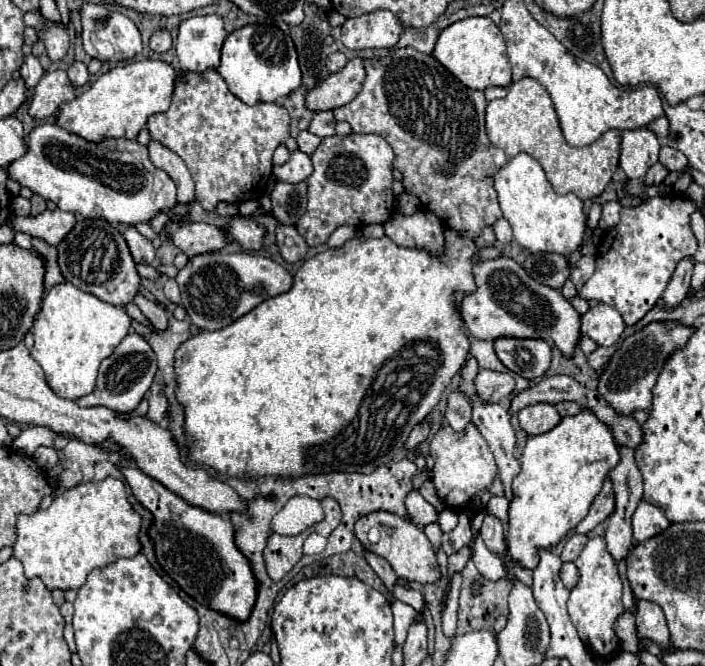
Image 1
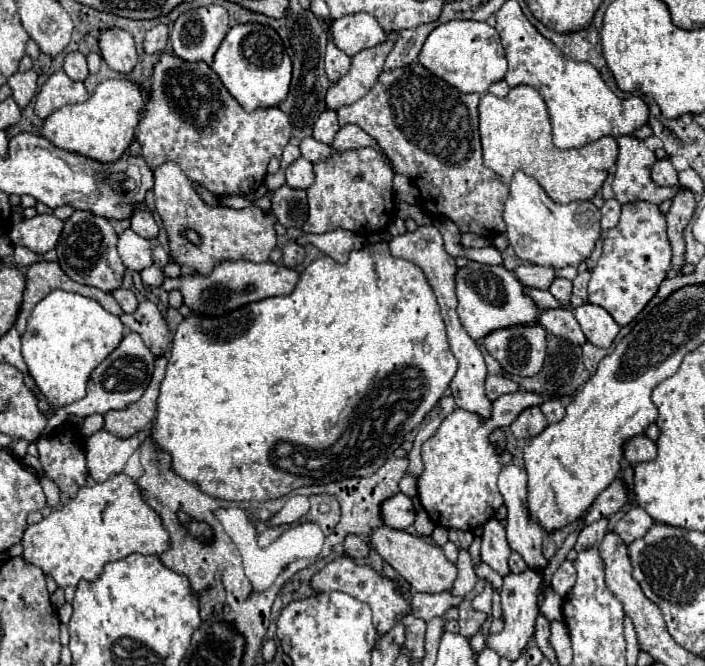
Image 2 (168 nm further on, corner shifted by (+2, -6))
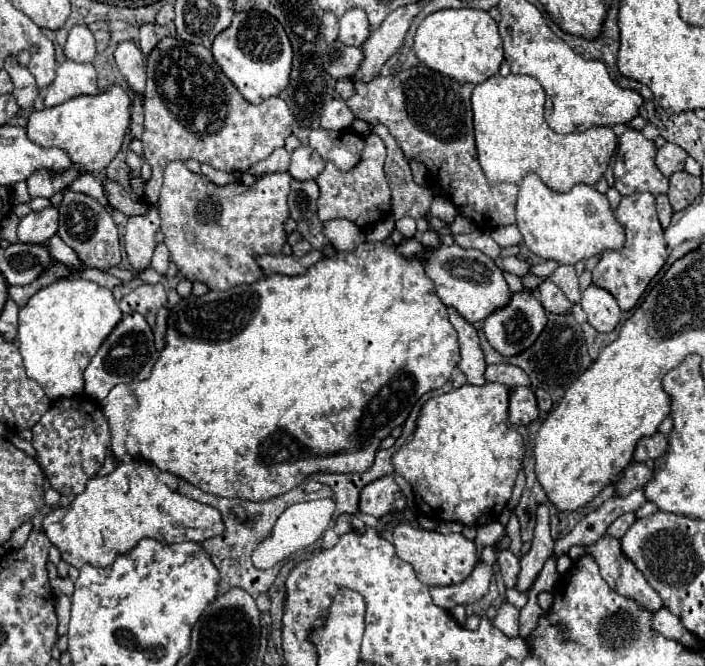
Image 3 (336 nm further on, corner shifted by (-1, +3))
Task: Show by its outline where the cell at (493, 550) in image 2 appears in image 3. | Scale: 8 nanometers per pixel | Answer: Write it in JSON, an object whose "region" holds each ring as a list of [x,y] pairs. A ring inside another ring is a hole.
{"region":[[[499,541],[493,545],[495,555],[497,555],[497,563],[501,567],[501,575],[505,579],[507,587],[515,587],[515,579],[519,573],[519,559],[517,555],[513,555],[511,549],[499,549]]]}

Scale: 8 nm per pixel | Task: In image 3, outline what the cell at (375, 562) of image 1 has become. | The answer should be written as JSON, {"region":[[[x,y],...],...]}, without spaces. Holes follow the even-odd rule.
{"region":[[[341,515],[333,527],[333,531],[337,535],[345,535],[349,531],[357,531],[357,533],[365,533],[365,523],[357,517],[357,515]]]}

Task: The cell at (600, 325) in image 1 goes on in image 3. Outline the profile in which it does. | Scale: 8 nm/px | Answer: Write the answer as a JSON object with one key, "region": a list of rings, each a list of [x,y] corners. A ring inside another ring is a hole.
{"region":[[[589,285],[581,293],[581,307],[587,313],[589,325],[595,327],[599,333],[611,333],[621,319],[621,309],[615,297],[595,285]]]}

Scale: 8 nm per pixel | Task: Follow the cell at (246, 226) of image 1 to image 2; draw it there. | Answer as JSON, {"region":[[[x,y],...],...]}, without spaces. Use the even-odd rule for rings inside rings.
{"region":[[[166,162],[154,170],[154,196],[156,196],[156,212],[162,218],[162,228],[168,234],[170,256],[180,266],[190,266],[198,274],[208,276],[216,264],[224,260],[250,260],[250,262],[266,262],[270,252],[276,246],[276,216],[272,212],[264,212],[256,204],[234,210],[228,206],[208,206],[192,188],[190,180],[182,172],[176,162]],[[184,230],[194,230],[200,236],[200,244],[192,244],[182,236]]]}

